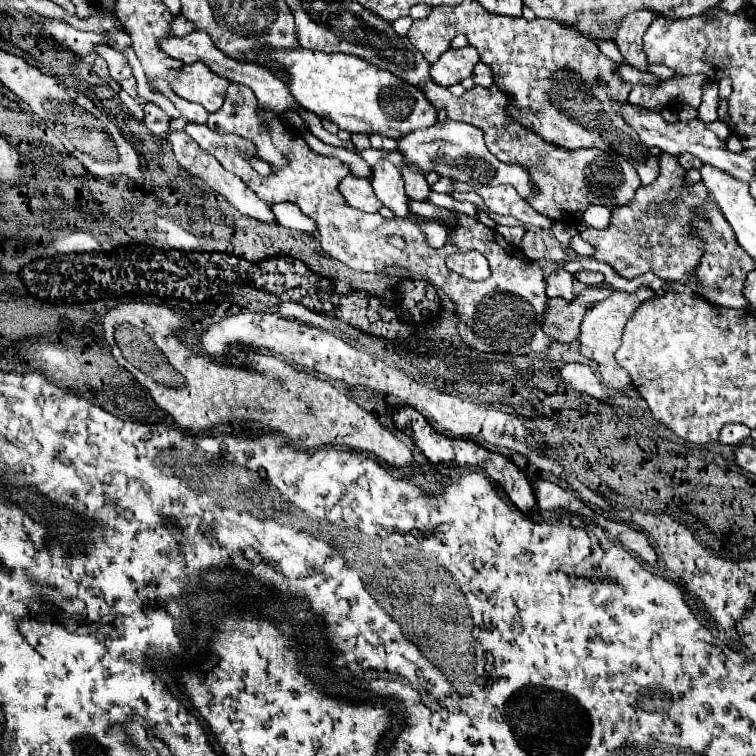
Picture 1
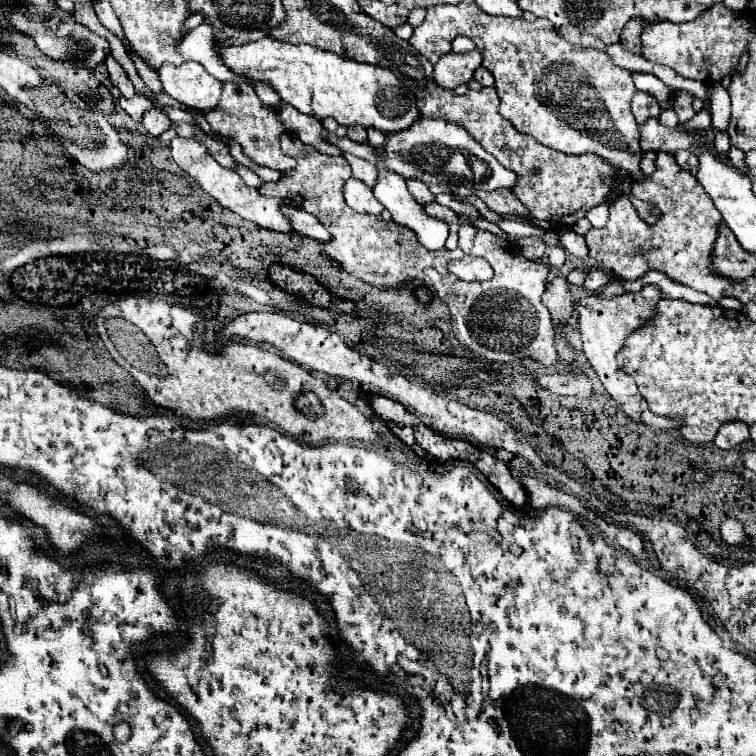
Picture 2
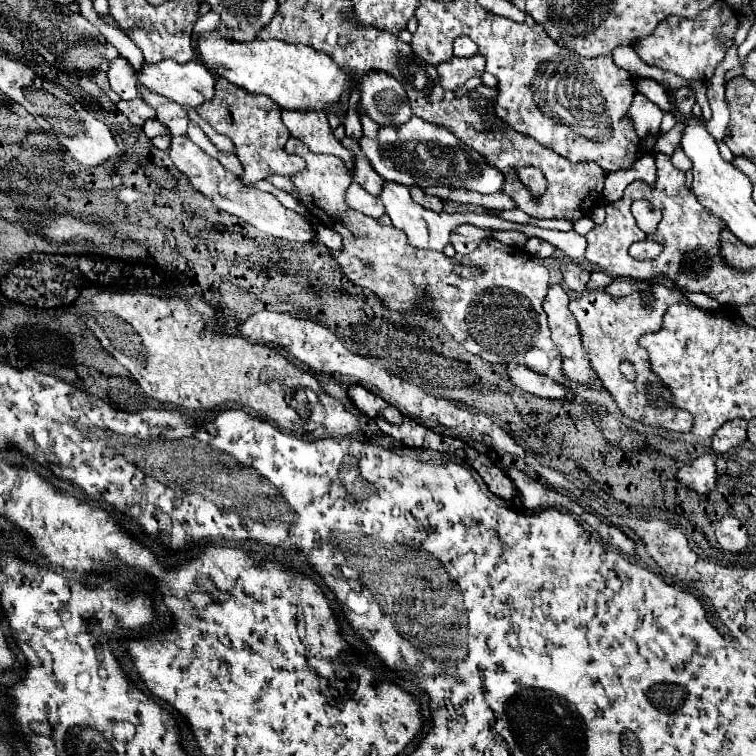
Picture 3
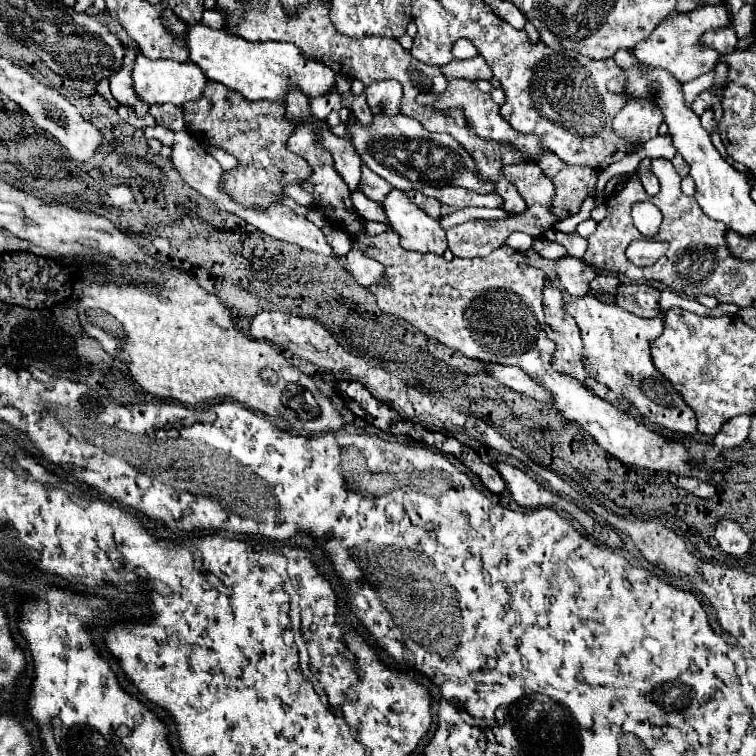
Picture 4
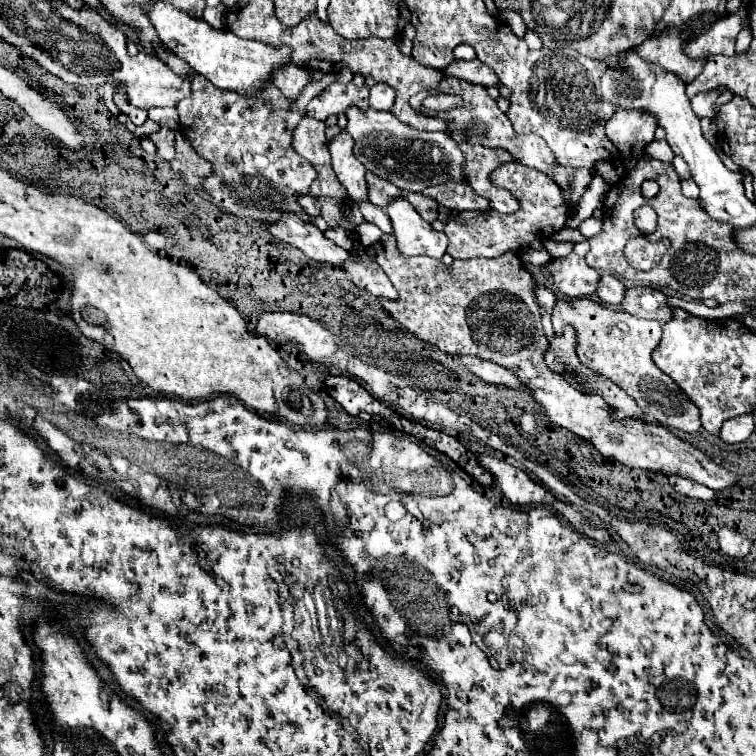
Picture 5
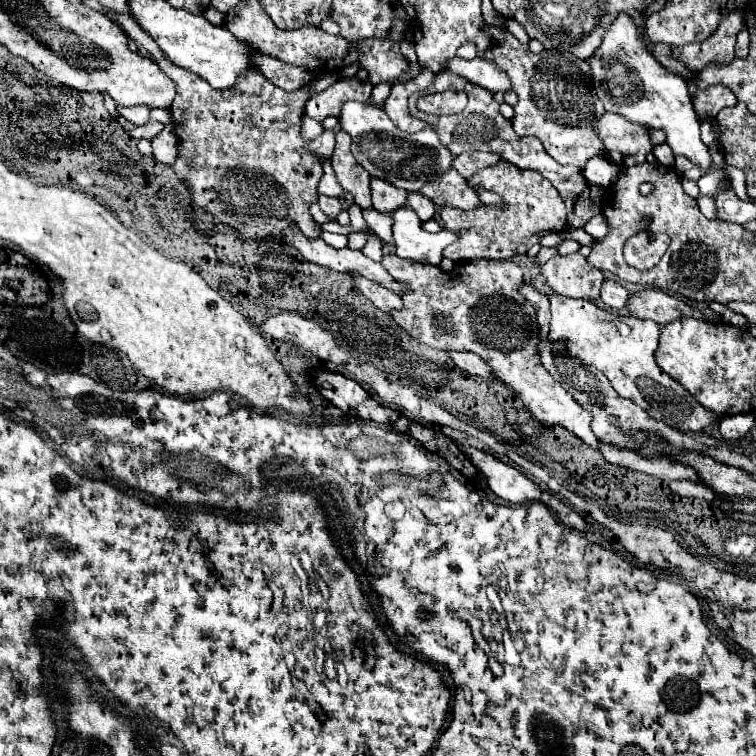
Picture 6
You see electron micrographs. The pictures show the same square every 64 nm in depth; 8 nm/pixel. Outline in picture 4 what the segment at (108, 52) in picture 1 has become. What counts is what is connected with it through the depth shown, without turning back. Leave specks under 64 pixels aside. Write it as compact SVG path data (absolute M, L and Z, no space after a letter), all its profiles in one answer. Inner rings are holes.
M128 47L126 49L126 56L124 56L124 66L120 72L116 72L112 78L110 78L110 90L112 90L112 96L116 98L118 104L122 106L130 106L132 110L136 108L136 112L140 112L140 116L146 116L148 112L148 104L144 106L134 106L136 104L136 94L132 90L132 78L130 78L130 68L132 68L132 62L136 58L134 48Z

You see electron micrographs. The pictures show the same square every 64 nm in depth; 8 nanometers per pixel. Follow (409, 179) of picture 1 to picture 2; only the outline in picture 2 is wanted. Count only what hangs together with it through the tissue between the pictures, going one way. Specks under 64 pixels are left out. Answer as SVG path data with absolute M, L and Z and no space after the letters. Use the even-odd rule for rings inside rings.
M410 180L410 182L406 182L406 184L408 184L408 190L410 190L410 194L414 196L414 200L416 200L416 202L420 202L422 206L426 206L426 204L432 204L432 202L434 202L434 196L430 194L430 190L428 190L428 186L426 186L424 182Z

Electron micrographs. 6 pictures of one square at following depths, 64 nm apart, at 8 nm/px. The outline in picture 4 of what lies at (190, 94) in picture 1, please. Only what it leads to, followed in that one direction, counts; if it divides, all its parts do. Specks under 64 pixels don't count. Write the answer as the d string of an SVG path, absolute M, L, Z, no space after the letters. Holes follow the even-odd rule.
M138 54L132 68L132 82L138 100L146 104L174 104L182 106L188 100L198 100L208 84L208 78L192 62L174 62L174 60L150 60L144 54Z

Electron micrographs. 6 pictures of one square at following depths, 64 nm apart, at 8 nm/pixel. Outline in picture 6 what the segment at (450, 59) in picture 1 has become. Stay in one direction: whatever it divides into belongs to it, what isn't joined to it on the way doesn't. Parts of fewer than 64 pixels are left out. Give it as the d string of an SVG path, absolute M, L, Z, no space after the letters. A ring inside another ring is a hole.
M452 58L448 62L448 68L454 74L468 78L472 84L480 84L486 90L492 90L492 92L510 92L512 90L508 76L504 76L504 72L500 72L500 68L496 68L496 64L492 64L492 60Z

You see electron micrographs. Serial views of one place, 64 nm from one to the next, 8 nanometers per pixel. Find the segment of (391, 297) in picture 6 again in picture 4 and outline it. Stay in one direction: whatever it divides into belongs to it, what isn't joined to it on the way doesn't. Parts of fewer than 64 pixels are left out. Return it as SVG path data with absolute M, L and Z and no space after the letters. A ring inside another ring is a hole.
M356 248L346 254L346 270L364 288L382 282L384 276L384 268L370 256L364 256L364 252L358 252Z

